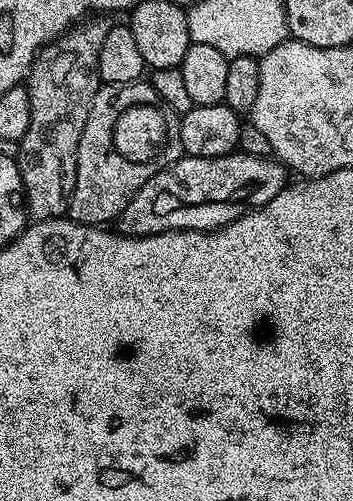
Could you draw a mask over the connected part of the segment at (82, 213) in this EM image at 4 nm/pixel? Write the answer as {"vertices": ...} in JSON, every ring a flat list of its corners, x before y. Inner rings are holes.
{"vertices":[[105,93,98,94,94,99,87,125,79,137,79,145,75,162,77,164,77,180,73,186,73,196,69,199,67,212,70,220,81,225,89,223,105,223,108,219,116,220,127,209,127,205,137,195,139,185,139,165,129,161,116,147,113,140,115,119,121,113,121,100,113,99],[125,171,137,171,137,175,125,175]]}

